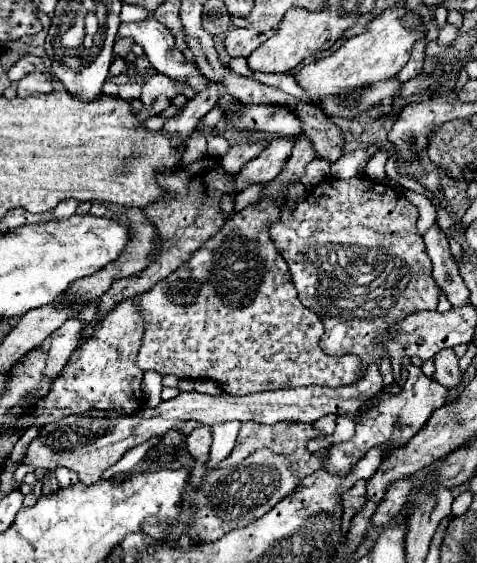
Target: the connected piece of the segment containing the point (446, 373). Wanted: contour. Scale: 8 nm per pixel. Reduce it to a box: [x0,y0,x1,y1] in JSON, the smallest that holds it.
[434,350,460,388]

